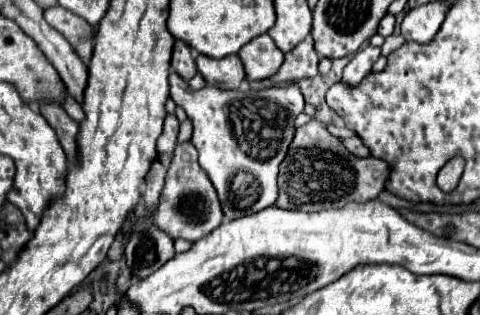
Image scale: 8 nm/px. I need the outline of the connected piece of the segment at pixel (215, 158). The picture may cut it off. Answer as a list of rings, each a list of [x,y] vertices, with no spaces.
[[[171,71],[169,87],[171,99],[185,109],[193,123],[191,141],[199,151],[199,165],[207,171],[217,189],[223,219],[239,219],[275,205],[279,195],[279,165],[293,141],[295,117],[305,107],[299,85],[261,91],[223,91],[209,85],[201,91],[193,91],[185,79]]]

